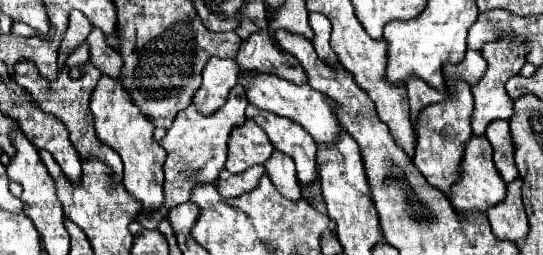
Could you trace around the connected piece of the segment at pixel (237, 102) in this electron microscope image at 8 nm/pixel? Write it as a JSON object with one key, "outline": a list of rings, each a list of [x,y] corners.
{"outline":[[[235,86],[225,102],[225,106],[209,116],[203,116],[199,110],[195,110],[195,104],[191,104],[187,110],[179,112],[173,120],[173,126],[167,130],[165,138],[161,140],[161,146],[167,152],[167,162],[165,162],[165,202],[163,202],[163,216],[161,210],[153,212],[149,216],[137,216],[137,220],[149,228],[155,230],[159,220],[169,214],[169,210],[181,202],[187,202],[191,198],[193,186],[199,184],[217,184],[219,172],[225,168],[227,160],[227,140],[233,128],[239,124],[245,124],[245,108],[247,108],[247,98],[245,98],[245,88]]]}

